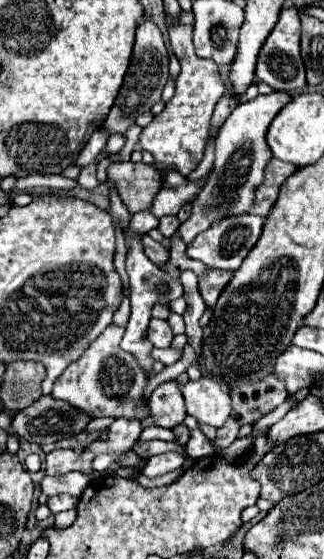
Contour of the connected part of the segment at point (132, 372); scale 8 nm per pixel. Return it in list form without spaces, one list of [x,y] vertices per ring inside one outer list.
[[[110,325],[90,343],[78,361],[74,361],[54,383],[52,397],[68,401],[72,407],[90,411],[94,417],[114,419],[144,419],[148,407],[142,403],[142,395],[148,379],[142,379],[142,369],[134,363],[134,357],[120,349],[124,327]]]

